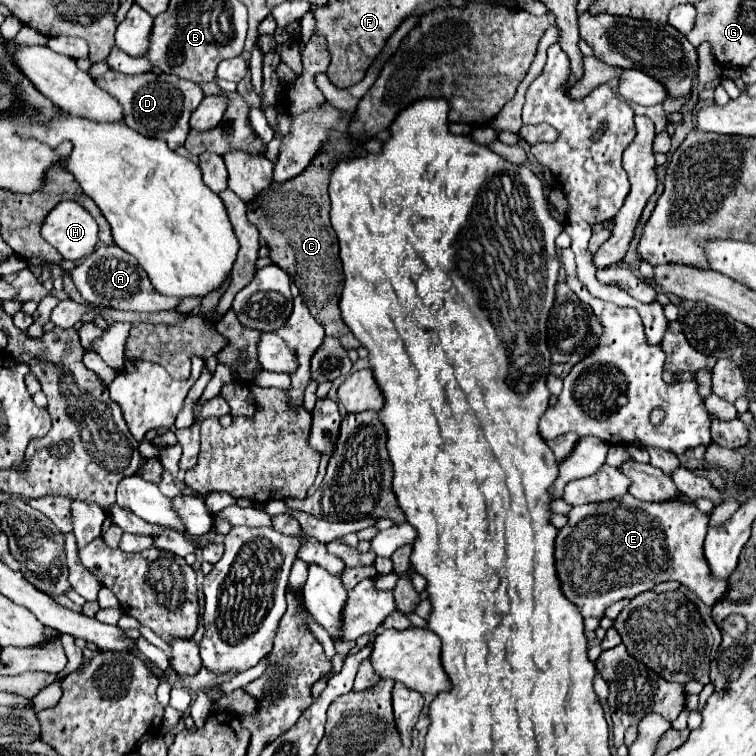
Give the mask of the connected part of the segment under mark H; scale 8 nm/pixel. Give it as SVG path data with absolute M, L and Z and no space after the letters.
M59 202L45 218L41 236L61 252L65 260L83 260L99 244L99 230L93 216L77 202Z

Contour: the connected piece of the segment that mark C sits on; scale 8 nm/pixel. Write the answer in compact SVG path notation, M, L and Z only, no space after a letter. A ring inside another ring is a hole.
M331 130L327 140L323 142L323 148L319 148L319 152L315 154L307 170L303 170L303 174L283 184L273 182L251 204L247 204L247 216L251 224L255 224L259 234L267 240L269 258L293 278L313 318L325 328L325 334L335 336L343 344L343 348L357 348L359 342L353 338L353 334L341 320L341 312L337 306L343 290L343 272L341 272L337 236L329 224L327 184L329 184L333 160L341 158L351 150L361 150L361 148L347 142L343 134ZM307 200L311 202L311 208L315 206L315 214L307 214Z

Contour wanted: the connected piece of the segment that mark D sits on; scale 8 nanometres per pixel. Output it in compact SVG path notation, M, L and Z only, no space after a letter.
M109 70L107 74L99 76L95 80L99 88L109 92L123 108L123 122L141 132L143 136L161 138L167 142L171 150L177 150L185 144L185 138L189 134L189 116L203 100L203 92L197 84L191 84L189 80L179 80L171 74L121 74L117 70Z

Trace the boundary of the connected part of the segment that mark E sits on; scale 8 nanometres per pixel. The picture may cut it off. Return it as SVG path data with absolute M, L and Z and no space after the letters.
M623 494L599 504L575 506L569 512L569 522L559 530L555 540L557 576L563 586L563 594L579 606L581 614L599 616L621 598L633 598L645 590L651 590L659 582L675 580L695 592L701 602L713 606L727 592L727 580L715 580L709 576L709 566L703 556L703 542L707 534L709 516L699 512L695 504L683 500L665 502L641 502L631 494Z

